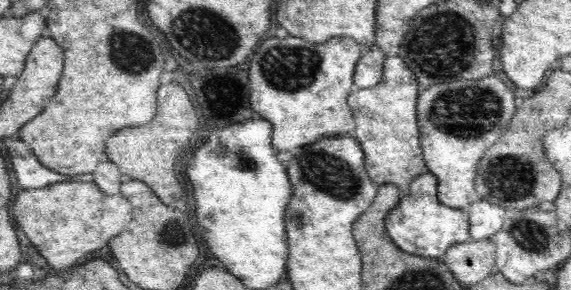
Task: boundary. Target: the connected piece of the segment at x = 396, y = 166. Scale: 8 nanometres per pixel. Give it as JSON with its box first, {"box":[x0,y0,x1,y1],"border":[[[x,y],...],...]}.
{"box":[347,56,429,199],"border":[[[388,56],[383,63],[380,81],[366,89],[353,89],[347,97],[355,119],[354,139],[362,147],[369,178],[376,186],[393,183],[399,189],[400,199],[410,191],[411,181],[429,172],[421,150],[417,122],[419,83],[398,56]]]}

